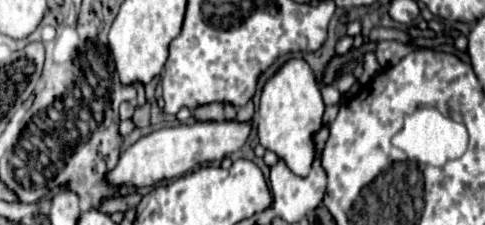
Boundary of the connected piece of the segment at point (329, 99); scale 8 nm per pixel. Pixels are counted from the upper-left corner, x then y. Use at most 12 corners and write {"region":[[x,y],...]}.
{"region":[[322,86],[326,104],[340,104],[342,96],[336,86]]}

